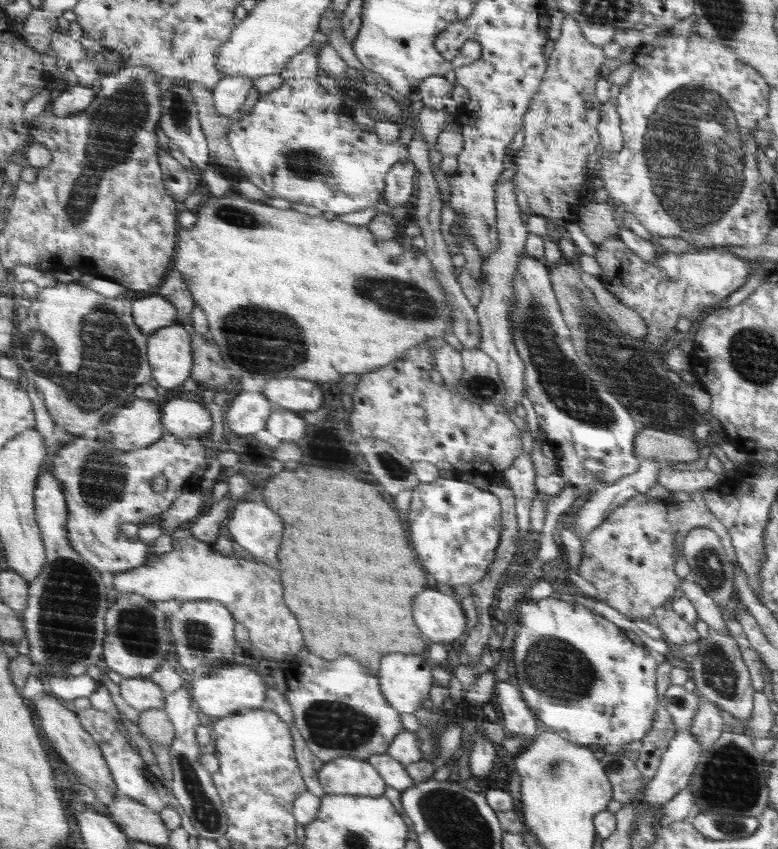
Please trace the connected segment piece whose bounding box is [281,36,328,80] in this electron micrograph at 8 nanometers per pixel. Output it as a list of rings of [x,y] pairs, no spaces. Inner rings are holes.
[[[322,36],[322,40],[314,40],[312,44],[306,46],[302,52],[296,54],[286,63],[286,68],[281,74],[284,80],[289,78],[312,78],[320,73],[318,68],[318,56],[321,47],[328,45],[327,36]]]

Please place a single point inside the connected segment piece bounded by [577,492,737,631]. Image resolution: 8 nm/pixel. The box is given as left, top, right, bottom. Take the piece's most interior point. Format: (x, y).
(629, 559)

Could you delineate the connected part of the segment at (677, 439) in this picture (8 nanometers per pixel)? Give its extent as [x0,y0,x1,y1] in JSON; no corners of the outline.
[636,428,701,465]

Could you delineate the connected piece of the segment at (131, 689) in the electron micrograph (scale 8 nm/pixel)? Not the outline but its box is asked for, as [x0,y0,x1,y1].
[120,676,169,712]

